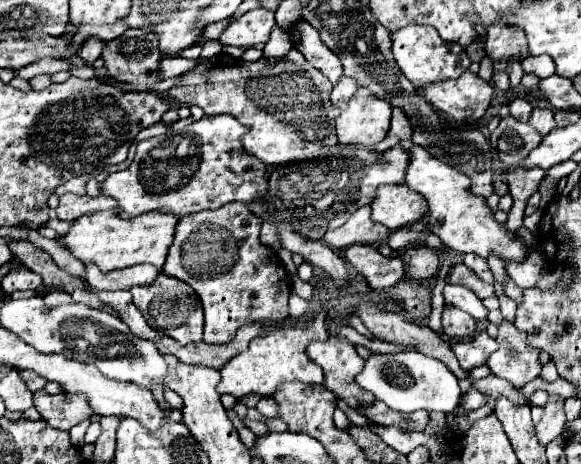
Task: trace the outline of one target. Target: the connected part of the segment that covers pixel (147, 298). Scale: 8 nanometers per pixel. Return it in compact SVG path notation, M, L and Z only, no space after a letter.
M160 273L152 285L136 285L134 289L130 289L130 293L132 293L134 305L142 311L142 315L146 317L152 329L166 333L168 337L176 339L182 345L202 341L202 329L204 329L202 303L196 291L188 283Z

